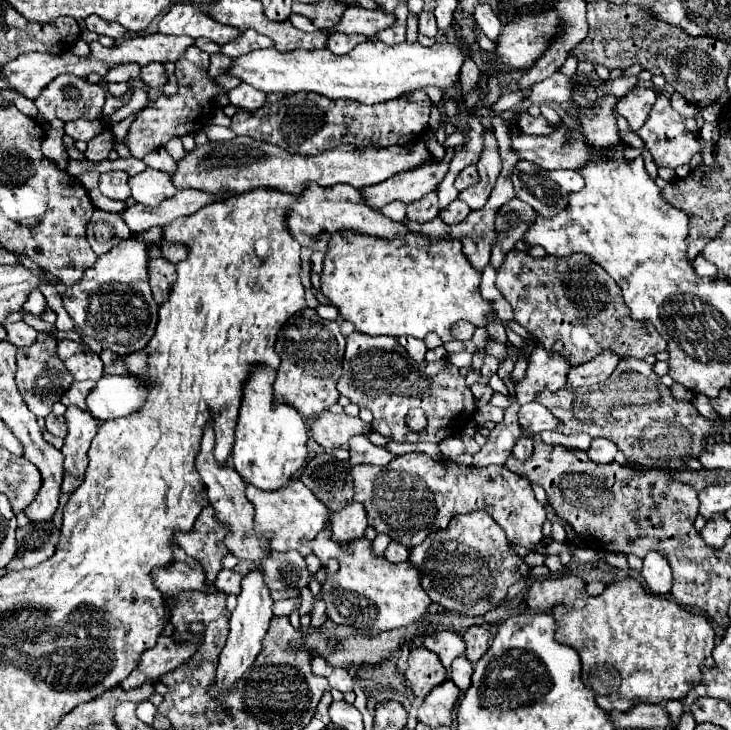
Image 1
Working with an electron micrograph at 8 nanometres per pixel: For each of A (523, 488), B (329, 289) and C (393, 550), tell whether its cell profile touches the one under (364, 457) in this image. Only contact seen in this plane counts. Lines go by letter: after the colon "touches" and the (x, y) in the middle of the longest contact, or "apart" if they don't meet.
A: touches (373, 464)
B: apart
C: apart

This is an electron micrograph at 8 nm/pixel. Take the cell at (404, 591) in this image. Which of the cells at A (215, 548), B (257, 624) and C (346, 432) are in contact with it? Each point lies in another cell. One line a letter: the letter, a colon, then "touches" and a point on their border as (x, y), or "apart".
A: apart
B: apart
C: apart

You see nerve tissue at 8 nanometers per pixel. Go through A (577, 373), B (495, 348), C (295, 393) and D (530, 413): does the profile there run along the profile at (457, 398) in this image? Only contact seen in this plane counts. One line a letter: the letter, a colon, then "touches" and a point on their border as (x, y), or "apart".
A: apart
B: apart
C: touches (341, 367)
D: apart

